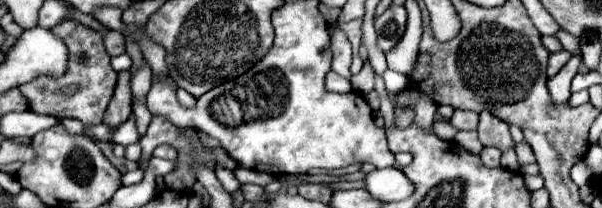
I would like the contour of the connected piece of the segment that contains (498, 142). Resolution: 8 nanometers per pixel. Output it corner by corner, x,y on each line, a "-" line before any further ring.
481,113
479,115
479,139
485,147
497,147
501,151
513,149
515,141
509,135
509,127
505,121
493,117
491,113

